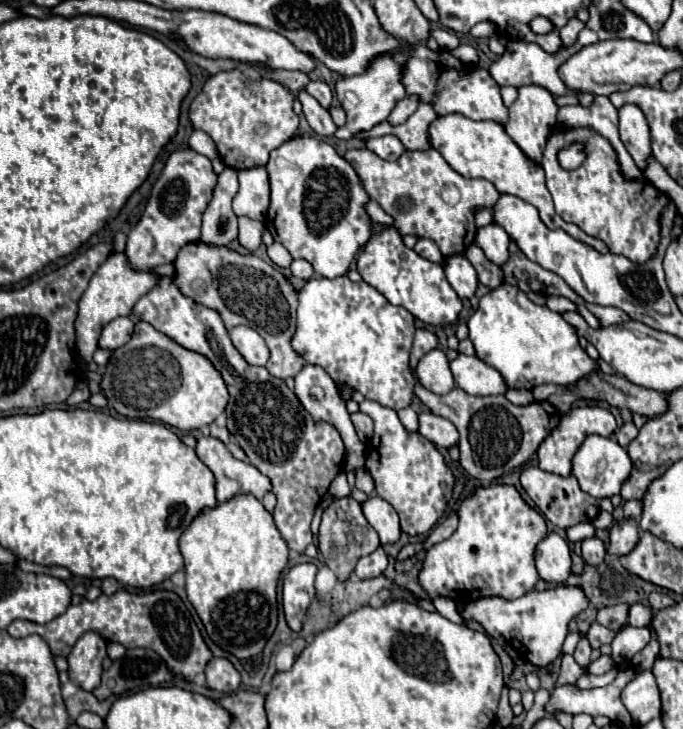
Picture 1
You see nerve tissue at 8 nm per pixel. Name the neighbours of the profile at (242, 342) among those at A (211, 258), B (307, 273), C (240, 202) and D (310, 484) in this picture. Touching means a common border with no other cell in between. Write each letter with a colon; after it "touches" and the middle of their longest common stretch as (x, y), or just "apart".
A: touches (259, 334)
B: apart
C: apart
D: touches (241, 354)

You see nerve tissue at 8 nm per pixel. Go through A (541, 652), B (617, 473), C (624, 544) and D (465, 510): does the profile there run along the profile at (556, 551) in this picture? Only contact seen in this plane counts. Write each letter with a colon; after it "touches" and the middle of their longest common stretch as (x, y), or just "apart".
A: touches (557, 585)
B: apart
C: apart
D: touches (534, 556)

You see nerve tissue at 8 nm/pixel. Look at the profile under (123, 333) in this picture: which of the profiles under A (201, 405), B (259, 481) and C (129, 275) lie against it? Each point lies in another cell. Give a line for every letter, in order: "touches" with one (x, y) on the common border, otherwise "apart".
A: touches (128, 338)
B: apart
C: touches (107, 324)

